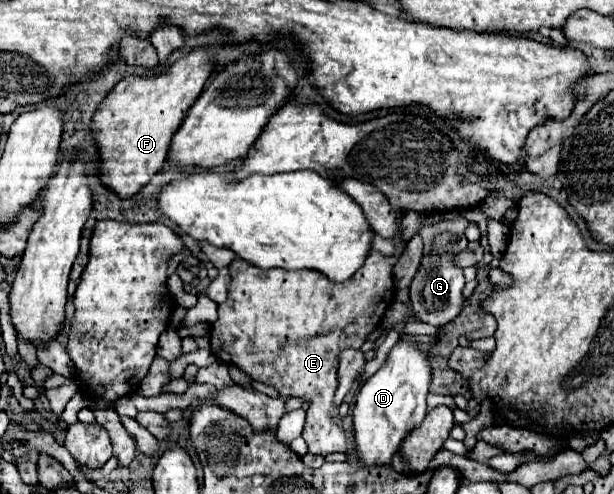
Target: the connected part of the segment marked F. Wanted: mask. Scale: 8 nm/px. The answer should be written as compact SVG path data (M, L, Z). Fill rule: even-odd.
M207 47L195 49L161 77L129 75L103 99L89 125L99 149L101 185L121 199L129 199L165 165L173 133L179 129L185 113L197 101L211 75L213 65L207 57Z

